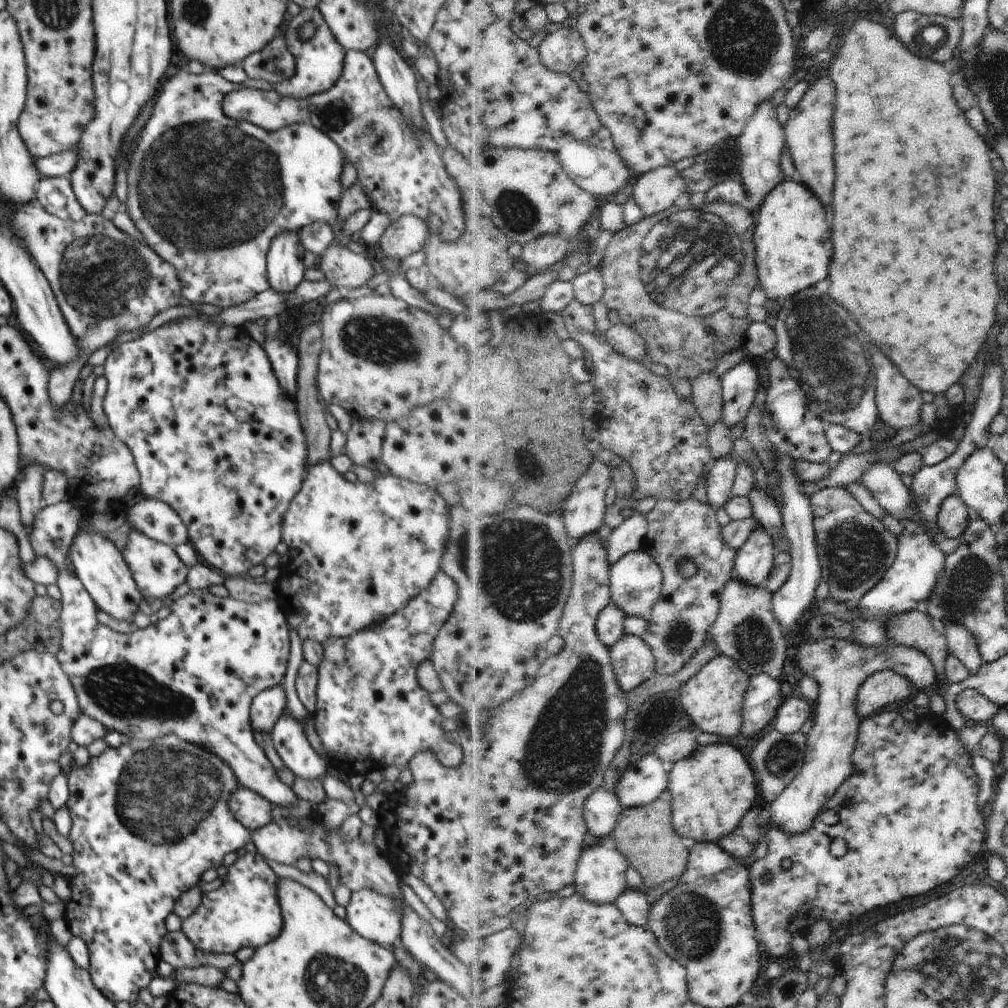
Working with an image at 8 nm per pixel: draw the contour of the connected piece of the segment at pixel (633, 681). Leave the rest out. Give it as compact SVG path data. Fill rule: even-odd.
M626 634L611 648L614 668L622 689L629 694L648 682L657 670L657 659L645 638Z

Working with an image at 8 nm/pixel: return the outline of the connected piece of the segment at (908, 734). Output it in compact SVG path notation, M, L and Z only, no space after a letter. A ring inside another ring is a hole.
M894 710L894 712L884 712L863 720L856 754L854 754L854 765L858 770L854 772L854 775L838 790L838 794L827 804L828 808L834 809L840 815L839 823L830 826L830 824L826 824L826 822L822 822L819 819L817 821L818 824L812 830L804 832L804 834L790 834L784 828L768 823L765 828L765 840L769 846L769 853L763 859L751 860L753 864L751 870L754 884L754 914L756 914L758 930L762 932L760 940L767 947L765 955L767 957L770 956L772 960L782 958L788 962L791 957L797 955L792 946L794 944L794 936L800 933L802 936L807 937L818 920L832 922L834 931L846 928L848 924L854 924L864 914L876 910L876 908L884 908L884 906L890 906L890 904L895 902L902 902L904 898L915 899L914 896L926 894L926 892L934 890L936 886L946 884L948 880L952 880L960 872L958 868L964 868L972 858L976 858L980 852L983 852L983 841L986 838L985 833L987 830L987 811L978 810L978 804L976 804L980 786L978 784L979 778L973 768L974 754L973 750L964 748L960 736L956 734L956 731L942 717L935 715L920 716L913 722L908 722L900 712ZM836 838L842 838L847 841L849 849L844 857L836 858L832 854L832 841L836 840ZM766 873L771 875L768 882L765 882L763 879Z

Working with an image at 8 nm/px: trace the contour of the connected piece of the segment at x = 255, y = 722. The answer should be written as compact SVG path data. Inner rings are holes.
M281 684L260 692L253 700L250 712L251 728L265 734L272 731L286 706L286 696Z

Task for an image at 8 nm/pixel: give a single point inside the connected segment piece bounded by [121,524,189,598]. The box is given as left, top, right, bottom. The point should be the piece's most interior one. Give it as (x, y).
(157, 570)

